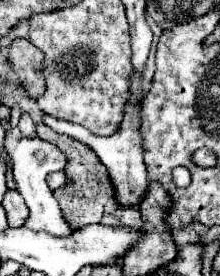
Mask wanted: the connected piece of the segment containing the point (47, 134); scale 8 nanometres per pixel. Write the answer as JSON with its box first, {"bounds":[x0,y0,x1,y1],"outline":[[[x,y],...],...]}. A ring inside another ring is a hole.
{"bounds":[37,125,119,229],"outline":[[[37,125],[37,137],[41,137],[43,141],[49,141],[49,143],[55,143],[57,147],[61,147],[61,151],[65,151],[65,155],[69,155],[69,163],[65,167],[67,185],[63,189],[57,189],[55,197],[57,197],[63,217],[67,219],[71,229],[77,229],[77,227],[89,225],[89,223],[99,223],[105,213],[115,213],[119,209],[109,173],[107,173],[105,165],[97,159],[97,155],[93,155],[93,149],[85,147],[83,143],[79,143],[67,135],[55,133],[47,125]]]}

